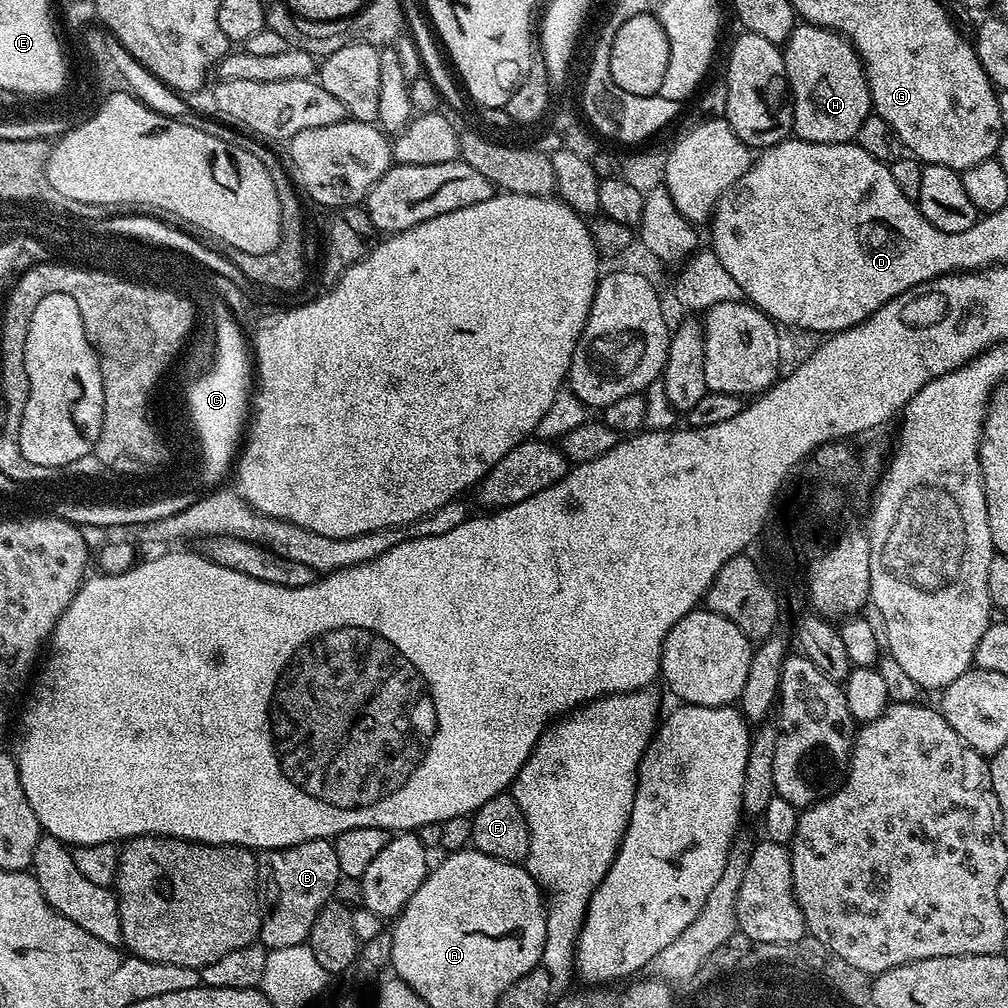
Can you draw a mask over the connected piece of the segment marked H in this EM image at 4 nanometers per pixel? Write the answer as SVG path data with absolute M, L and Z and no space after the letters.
M800 22L790 34L790 38L784 41L782 51L788 87L792 89L792 131L795 139L815 144L847 144L855 141L858 130L862 130L862 122L866 122L873 107L870 86L864 73L864 62L852 49L852 43L845 36L831 32L829 28Z

